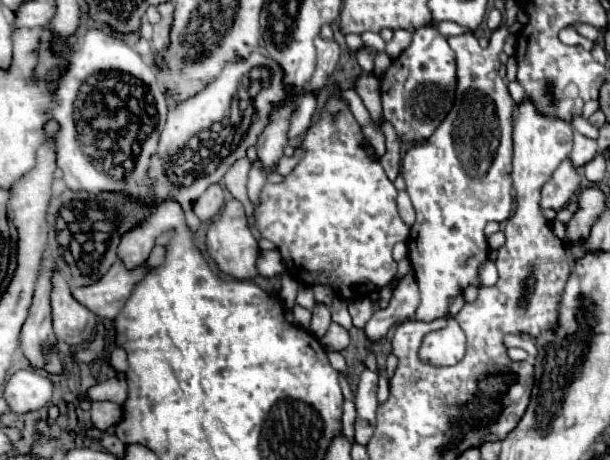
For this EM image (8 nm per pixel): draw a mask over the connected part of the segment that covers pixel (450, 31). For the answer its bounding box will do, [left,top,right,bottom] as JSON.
[438,22,466,38]

